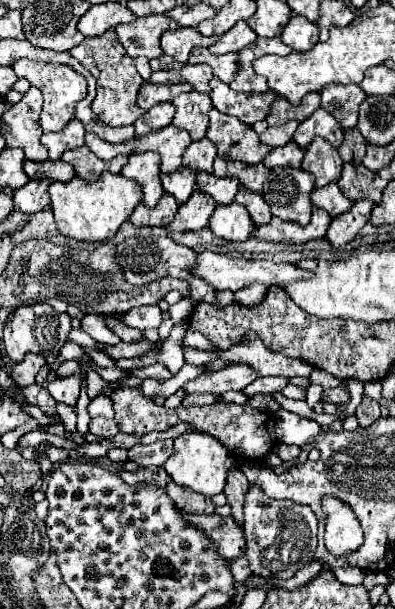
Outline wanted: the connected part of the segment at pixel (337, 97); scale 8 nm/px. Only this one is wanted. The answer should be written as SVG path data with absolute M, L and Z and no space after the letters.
M328 84L322 88L322 108L334 114L342 128L348 130L358 122L358 106L366 98L358 84Z

